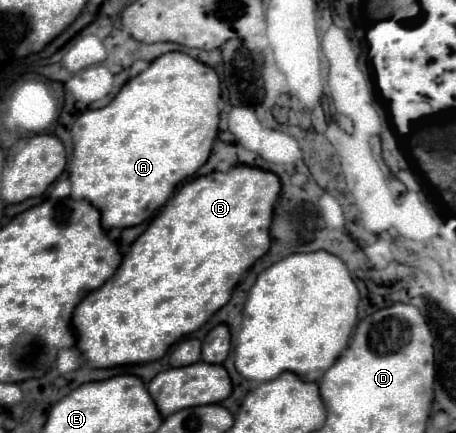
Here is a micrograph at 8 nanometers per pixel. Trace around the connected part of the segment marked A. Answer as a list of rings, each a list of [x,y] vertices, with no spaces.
[[[168,52],[156,58],[144,72],[130,78],[108,106],[88,110],[74,122],[74,154],[68,164],[68,176],[72,182],[70,196],[74,200],[84,198],[96,206],[102,214],[104,230],[128,228],[152,218],[152,214],[172,196],[174,188],[208,162],[212,144],[218,136],[218,100],[220,80],[210,66],[184,52]]]

